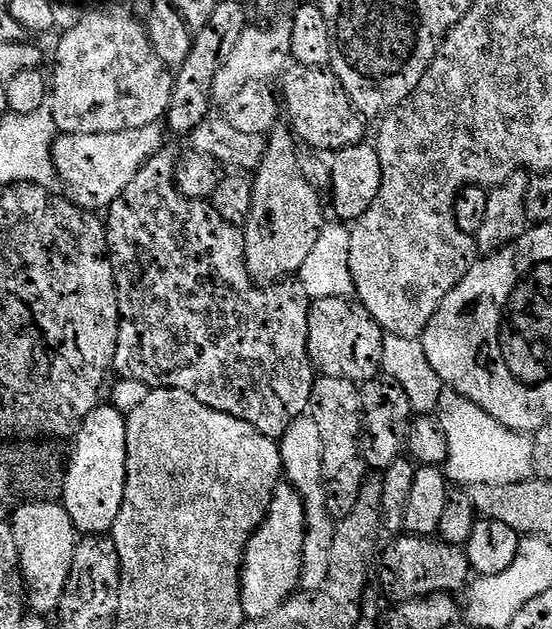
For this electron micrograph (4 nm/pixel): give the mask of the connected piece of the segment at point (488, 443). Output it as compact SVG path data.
M451 389L440 392L438 418L442 421L442 429L446 429L448 438L446 475L453 484L510 485L524 483L527 479L533 478L536 465L533 440L525 432L511 431L510 428L503 427L478 405L474 405L469 399Z

